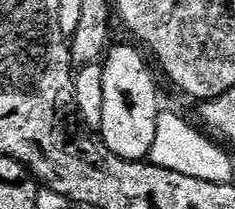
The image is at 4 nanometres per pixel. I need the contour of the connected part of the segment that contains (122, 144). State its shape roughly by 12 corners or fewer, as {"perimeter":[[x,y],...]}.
{"perimeter":[[135,44],[102,61],[107,152],[143,161],[162,112]]}

